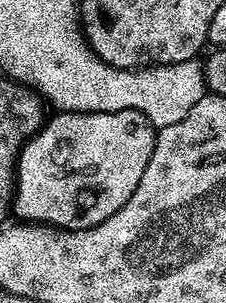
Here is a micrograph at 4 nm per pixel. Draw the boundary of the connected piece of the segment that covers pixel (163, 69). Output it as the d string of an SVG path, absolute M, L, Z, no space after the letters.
M198 60L120 71L120 108L140 112L156 128L184 120L207 93L206 71Z

